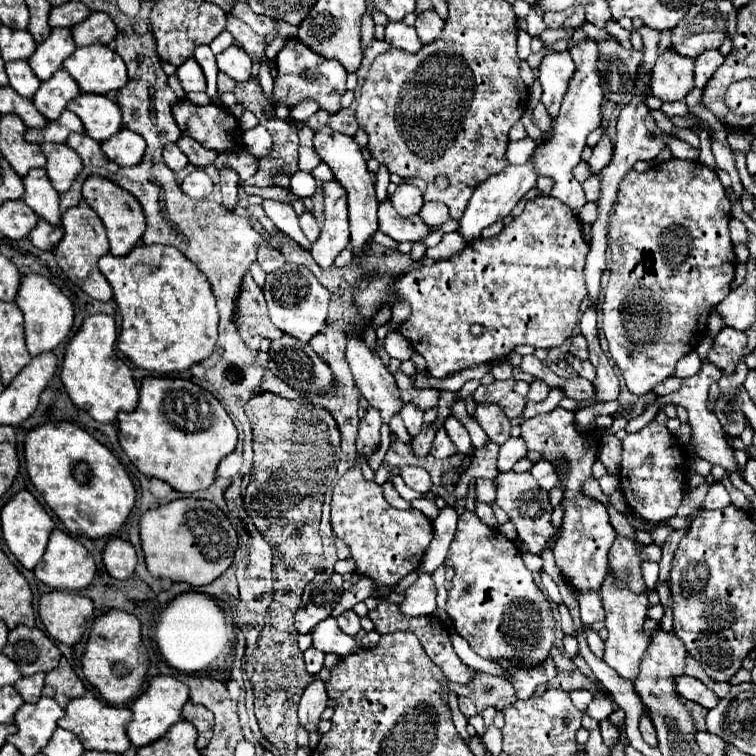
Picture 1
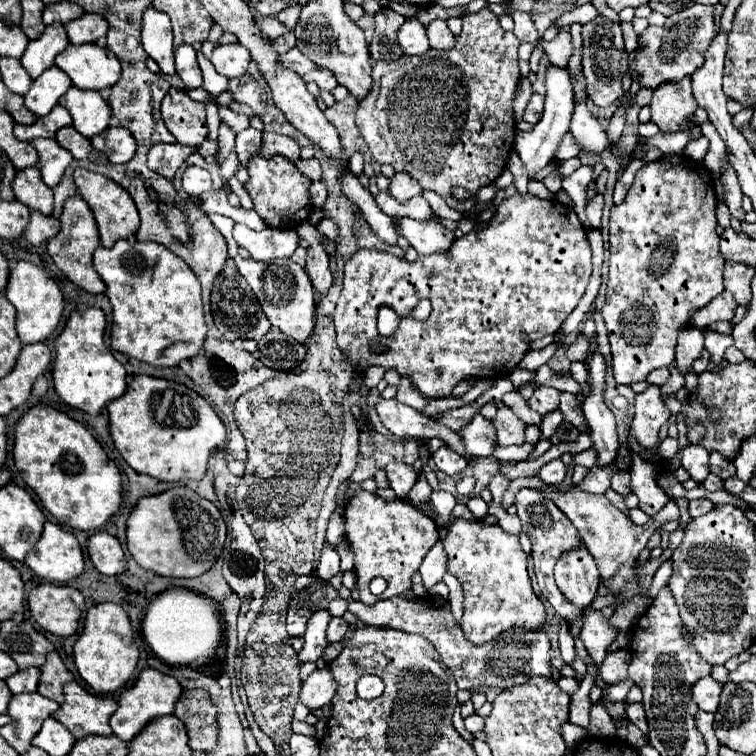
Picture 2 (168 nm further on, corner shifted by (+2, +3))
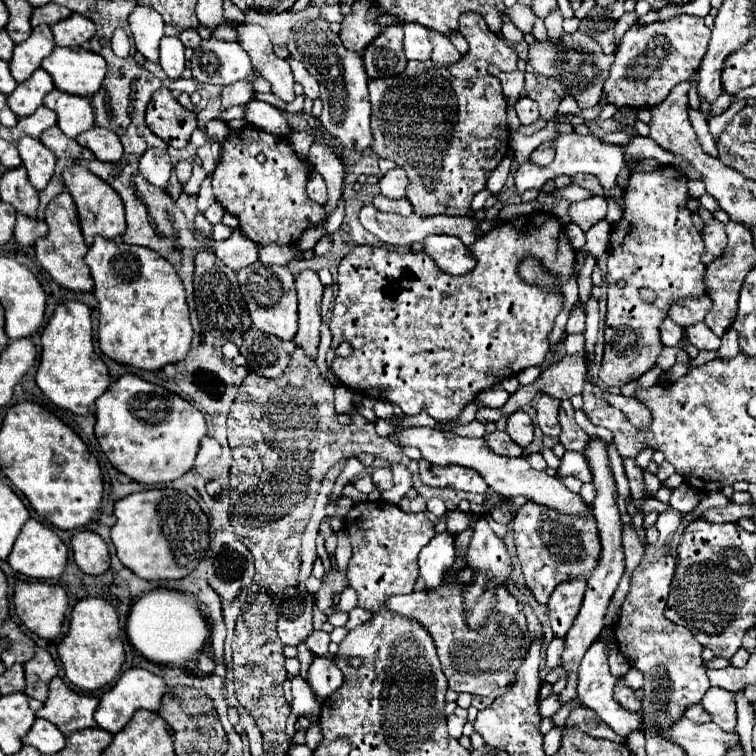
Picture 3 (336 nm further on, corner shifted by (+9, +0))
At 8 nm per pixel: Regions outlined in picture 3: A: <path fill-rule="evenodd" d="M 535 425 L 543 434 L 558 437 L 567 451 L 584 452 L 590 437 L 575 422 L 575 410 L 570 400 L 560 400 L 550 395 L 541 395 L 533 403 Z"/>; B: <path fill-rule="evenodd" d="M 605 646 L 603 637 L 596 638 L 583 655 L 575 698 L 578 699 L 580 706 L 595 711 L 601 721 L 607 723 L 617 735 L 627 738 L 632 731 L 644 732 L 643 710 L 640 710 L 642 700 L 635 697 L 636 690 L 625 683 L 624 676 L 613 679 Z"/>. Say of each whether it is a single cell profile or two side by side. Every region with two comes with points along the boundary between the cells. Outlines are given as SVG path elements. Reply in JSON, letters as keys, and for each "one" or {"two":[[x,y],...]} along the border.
{"A":{"two":[[562,400],[558,410],[560,425],[558,438]]},"B":{"two":[[614,679],[614,698],[625,708],[639,710]]}}

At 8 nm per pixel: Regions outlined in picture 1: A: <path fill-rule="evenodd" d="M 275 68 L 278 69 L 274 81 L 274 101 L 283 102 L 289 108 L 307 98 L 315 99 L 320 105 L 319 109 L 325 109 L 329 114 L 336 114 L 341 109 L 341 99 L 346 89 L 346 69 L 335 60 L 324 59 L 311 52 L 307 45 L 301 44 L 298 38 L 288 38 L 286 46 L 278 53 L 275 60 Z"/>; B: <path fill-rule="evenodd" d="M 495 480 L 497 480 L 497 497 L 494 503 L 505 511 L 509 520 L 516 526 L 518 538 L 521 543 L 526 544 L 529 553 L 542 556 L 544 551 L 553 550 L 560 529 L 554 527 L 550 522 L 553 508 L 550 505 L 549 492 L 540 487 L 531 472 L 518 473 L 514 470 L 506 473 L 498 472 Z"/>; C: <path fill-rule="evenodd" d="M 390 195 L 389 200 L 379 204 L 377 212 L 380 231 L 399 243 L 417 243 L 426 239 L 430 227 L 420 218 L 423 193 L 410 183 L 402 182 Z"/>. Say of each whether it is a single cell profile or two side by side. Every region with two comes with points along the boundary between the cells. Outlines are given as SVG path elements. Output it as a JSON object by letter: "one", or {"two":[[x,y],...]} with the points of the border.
{"A":"one","B":"one","C":{"two":[[389,200],[393,208],[401,216],[418,214]]}}

